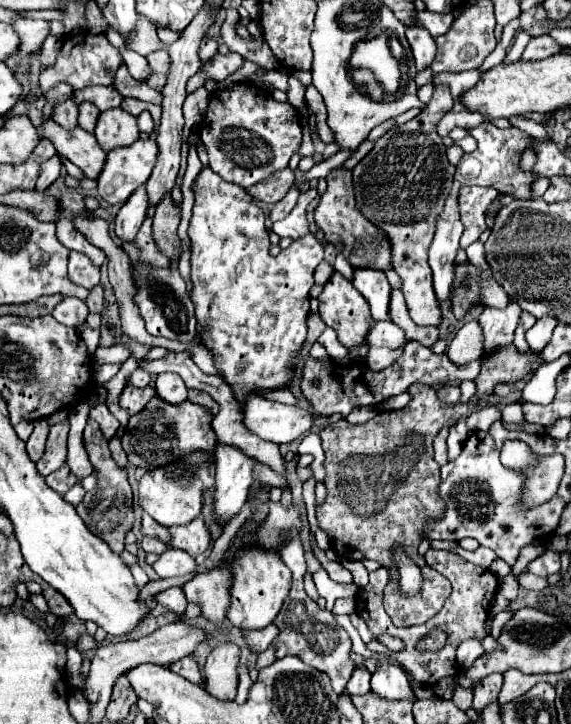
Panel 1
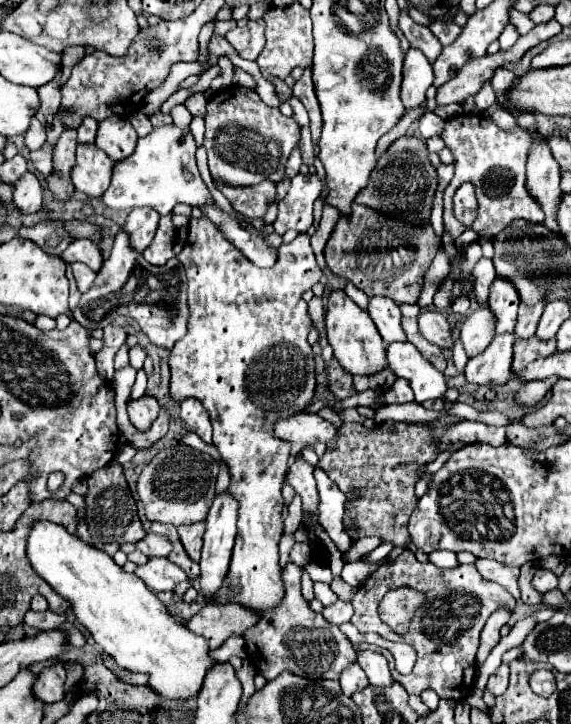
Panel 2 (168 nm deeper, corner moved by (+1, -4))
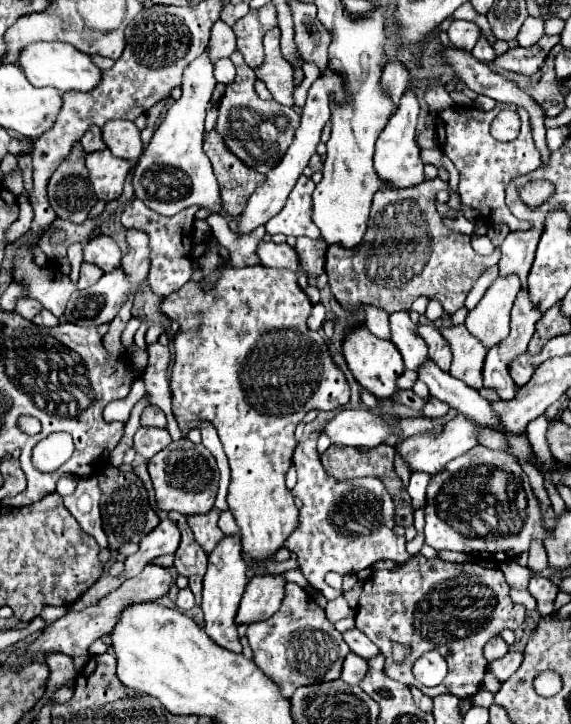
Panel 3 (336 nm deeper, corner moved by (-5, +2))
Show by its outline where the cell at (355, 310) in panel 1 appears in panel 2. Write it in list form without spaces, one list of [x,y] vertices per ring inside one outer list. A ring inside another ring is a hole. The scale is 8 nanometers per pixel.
[[[332,291],[328,297],[328,309],[326,309],[326,331],[328,331],[328,343],[334,347],[334,357],[344,367],[344,371],[354,375],[372,375],[386,367],[384,347],[386,343],[380,339],[380,333],[376,331],[376,325],[372,323],[370,315],[360,309],[344,291]]]

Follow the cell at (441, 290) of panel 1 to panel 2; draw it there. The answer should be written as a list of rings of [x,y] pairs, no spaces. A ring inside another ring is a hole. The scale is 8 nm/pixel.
[[[460,115],[452,117],[444,125],[442,139],[446,147],[452,149],[454,153],[454,177],[450,185],[444,189],[444,231],[454,239],[462,233],[462,225],[454,219],[452,213],[452,195],[454,191],[470,181],[476,187],[476,197],[478,197],[478,217],[474,221],[474,229],[484,237],[496,237],[500,229],[508,225],[508,221],[522,217],[532,223],[544,221],[544,211],[540,203],[530,195],[526,187],[526,161],[530,155],[530,149],[534,143],[538,143],[540,135],[530,133],[526,129],[512,129],[504,131],[498,125],[494,125],[486,117],[478,115]]]

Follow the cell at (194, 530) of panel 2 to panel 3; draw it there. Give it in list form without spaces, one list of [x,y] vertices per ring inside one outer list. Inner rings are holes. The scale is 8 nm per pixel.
[[[210,509],[210,513],[200,513],[200,515],[188,517],[188,525],[194,531],[196,541],[202,545],[202,549],[206,553],[210,553],[224,537],[218,527],[218,517],[220,517],[218,509]]]

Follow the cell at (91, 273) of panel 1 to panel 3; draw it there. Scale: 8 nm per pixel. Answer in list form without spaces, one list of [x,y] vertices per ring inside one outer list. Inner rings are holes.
[[[82,263],[82,269],[80,269],[80,279],[78,279],[78,289],[86,289],[90,285],[94,285],[100,277],[102,277],[102,269],[98,269],[96,265],[90,265],[90,263]]]

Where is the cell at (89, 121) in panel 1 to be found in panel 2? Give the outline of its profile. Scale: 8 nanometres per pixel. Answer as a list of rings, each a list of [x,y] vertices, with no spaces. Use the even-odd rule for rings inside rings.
[[[84,117],[78,127],[78,141],[80,143],[94,143],[96,129],[98,129],[98,121],[94,117]]]

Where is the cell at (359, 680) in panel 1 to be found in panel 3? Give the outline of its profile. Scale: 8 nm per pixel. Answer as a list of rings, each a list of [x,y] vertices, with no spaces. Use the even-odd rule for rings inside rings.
[[[348,653],[344,659],[344,669],[342,669],[342,679],[348,685],[358,685],[362,677],[366,675],[366,659],[358,657],[356,653]]]

